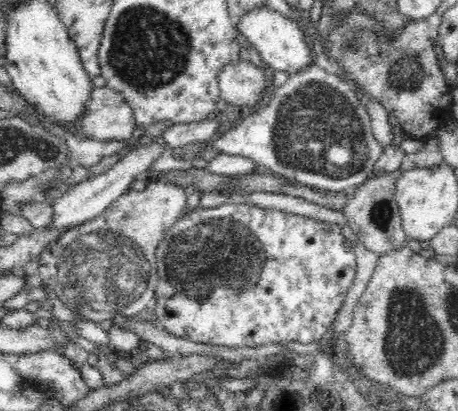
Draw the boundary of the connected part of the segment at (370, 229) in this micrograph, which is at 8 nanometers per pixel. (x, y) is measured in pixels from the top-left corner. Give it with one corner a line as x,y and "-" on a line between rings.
401,172
370,175
366,183
362,183
356,189
354,197
351,196
351,200
343,211
346,214
347,225
358,234
360,241
366,248
381,257
396,249
402,249
409,240
402,226
400,208
395,195
395,188
400,177
402,177

